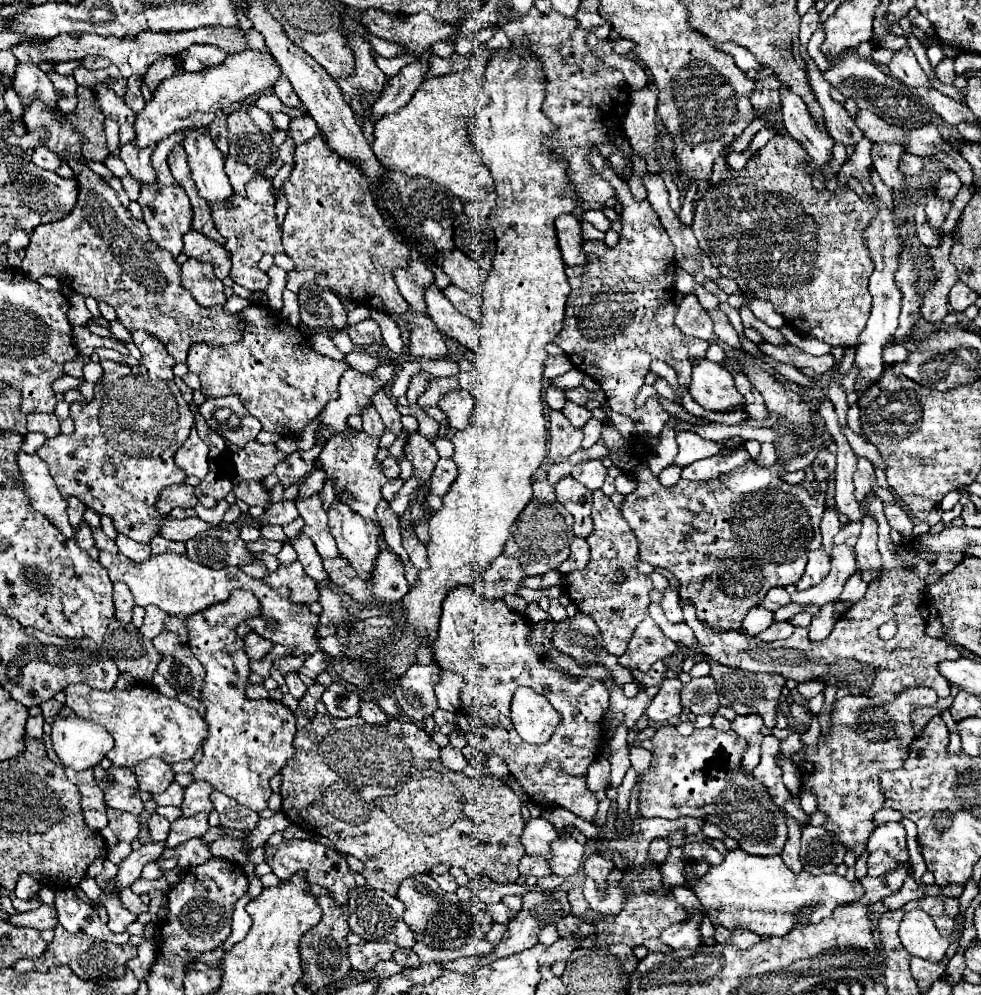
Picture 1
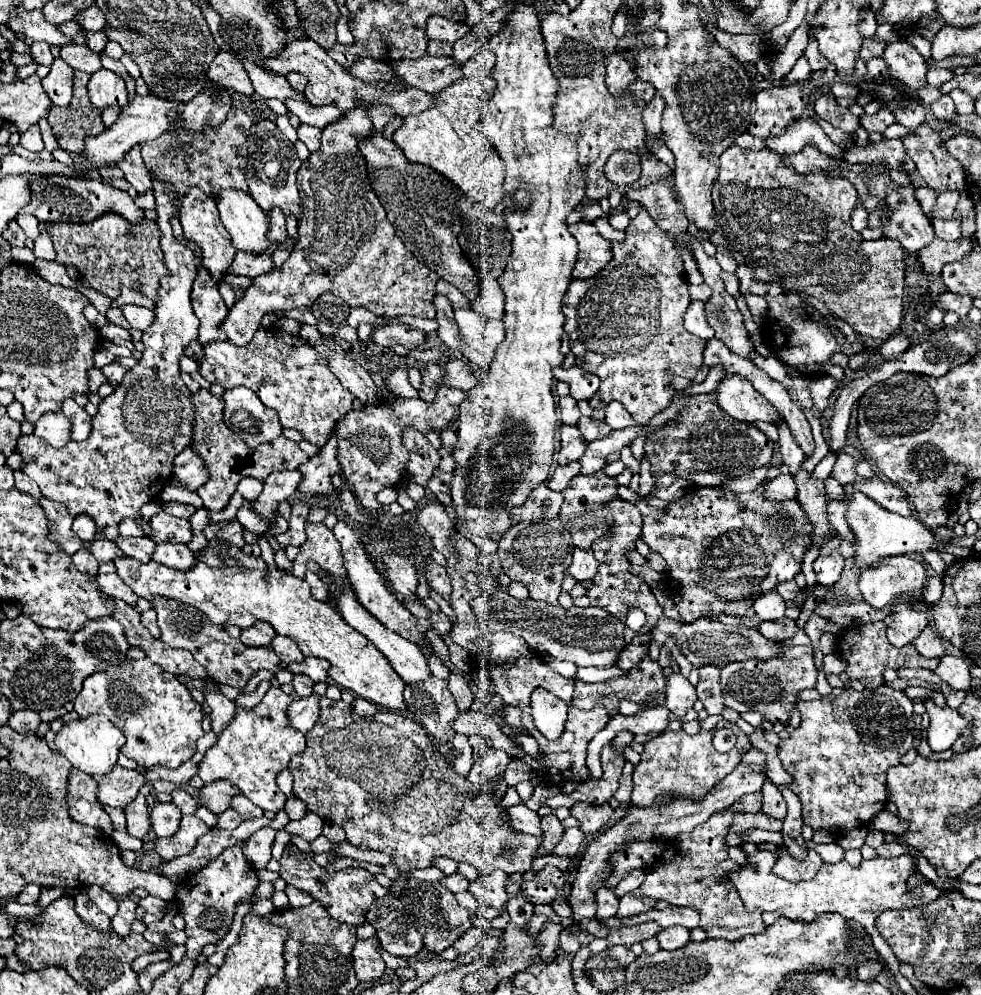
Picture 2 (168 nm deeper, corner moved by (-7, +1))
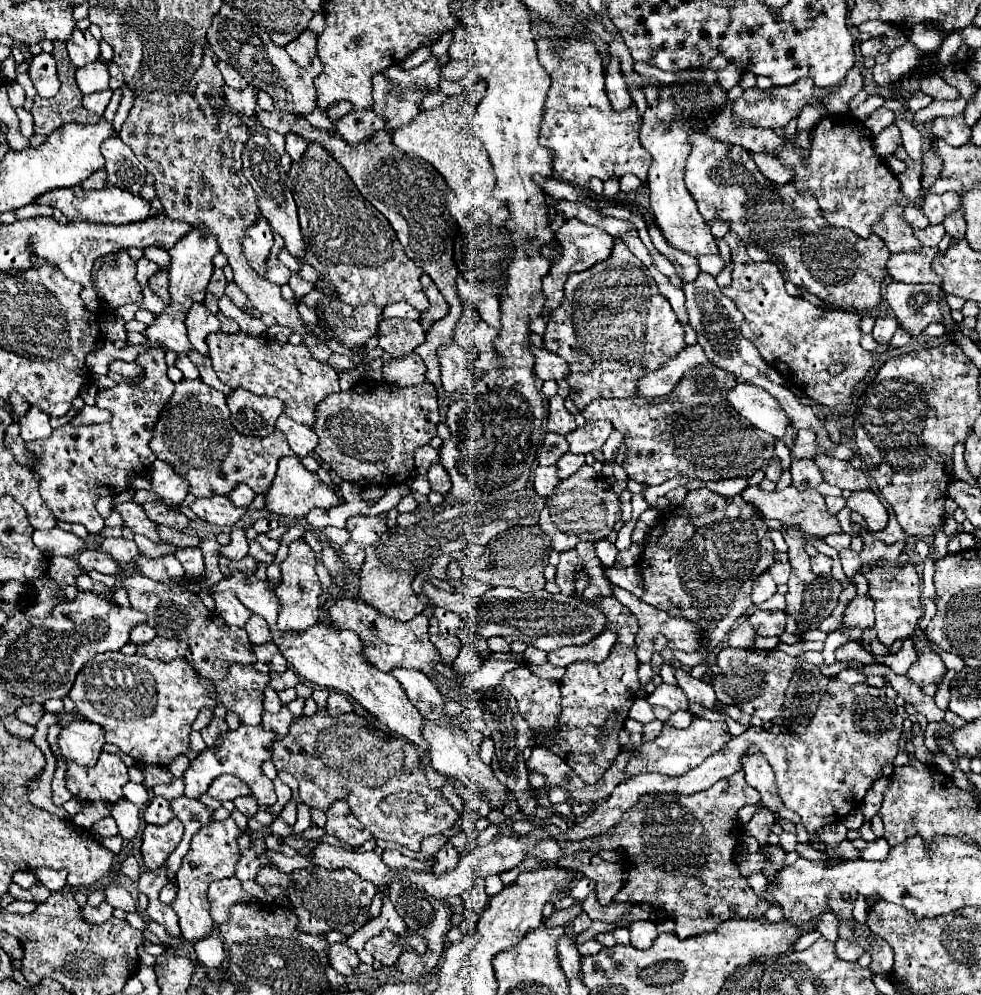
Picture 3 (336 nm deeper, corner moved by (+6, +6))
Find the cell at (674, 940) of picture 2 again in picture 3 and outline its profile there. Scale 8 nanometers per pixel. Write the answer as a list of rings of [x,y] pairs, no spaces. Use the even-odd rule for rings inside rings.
[[[638,920],[630,926],[630,936],[632,936],[632,946],[640,950],[648,950],[654,944],[654,938],[658,936],[656,924],[648,920]]]

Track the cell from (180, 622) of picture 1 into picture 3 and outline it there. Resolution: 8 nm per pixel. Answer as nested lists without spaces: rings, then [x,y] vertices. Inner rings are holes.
[[[134,574],[134,576],[124,578],[122,586],[128,590],[132,608],[148,616],[148,624],[156,630],[158,636],[178,638],[178,640],[188,642],[186,660],[196,668],[200,676],[216,682],[228,676],[226,670],[230,670],[232,664],[252,666],[256,662],[246,630],[226,626],[222,618],[218,618],[216,612],[210,612],[202,604],[198,594],[186,592],[180,586],[168,586],[168,584],[150,580],[144,574]]]

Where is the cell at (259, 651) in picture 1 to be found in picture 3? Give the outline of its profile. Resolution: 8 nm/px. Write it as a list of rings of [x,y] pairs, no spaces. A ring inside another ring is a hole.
[[[222,592],[222,594],[214,594],[214,602],[216,602],[216,612],[218,616],[228,624],[228,626],[238,626],[244,628],[246,622],[250,620],[250,610],[246,610],[242,606],[242,602],[236,598],[234,592]]]

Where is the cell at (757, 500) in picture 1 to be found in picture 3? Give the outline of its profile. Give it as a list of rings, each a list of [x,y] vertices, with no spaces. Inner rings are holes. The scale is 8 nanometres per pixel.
[[[708,488],[690,490],[684,498],[680,514],[672,518],[674,520],[660,520],[658,526],[652,528],[650,540],[644,546],[644,562],[640,562],[644,574],[642,600],[646,600],[658,610],[668,612],[670,616],[684,616],[692,618],[694,622],[700,622],[702,630],[710,634],[710,644],[702,646],[700,652],[712,652],[724,640],[736,620],[752,606],[752,582],[776,562],[776,548],[770,538],[770,528],[762,520],[758,508],[750,502],[744,502],[740,496],[726,498]]]

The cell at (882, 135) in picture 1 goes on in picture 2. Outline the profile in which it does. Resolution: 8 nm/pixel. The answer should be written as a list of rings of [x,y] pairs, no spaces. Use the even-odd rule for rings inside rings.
[[[927,123],[913,129],[911,135],[903,139],[903,145],[907,155],[915,161],[919,175],[935,193],[961,193],[965,189],[963,167],[947,153],[943,139]]]

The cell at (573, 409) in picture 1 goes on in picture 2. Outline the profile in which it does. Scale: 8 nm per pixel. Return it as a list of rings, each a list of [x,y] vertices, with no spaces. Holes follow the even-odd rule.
[[[581,417],[577,427],[579,427],[585,443],[591,443],[595,439],[603,439],[603,437],[607,437],[611,433],[611,427],[605,421],[593,421],[589,417]]]

